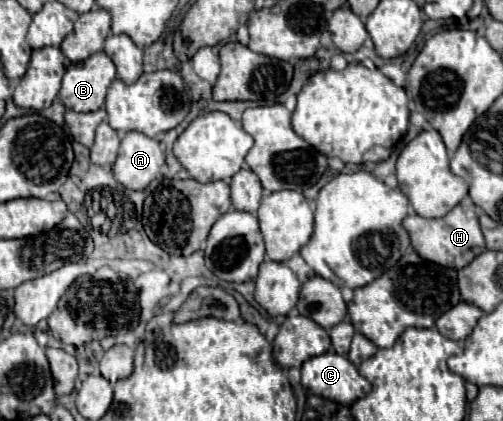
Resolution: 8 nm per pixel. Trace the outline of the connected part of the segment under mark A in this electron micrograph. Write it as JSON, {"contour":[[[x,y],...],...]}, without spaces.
{"contour":[[[130,131],[120,143],[118,157],[112,165],[114,179],[126,189],[140,191],[158,177],[164,167],[164,151],[156,139],[140,131]]]}

